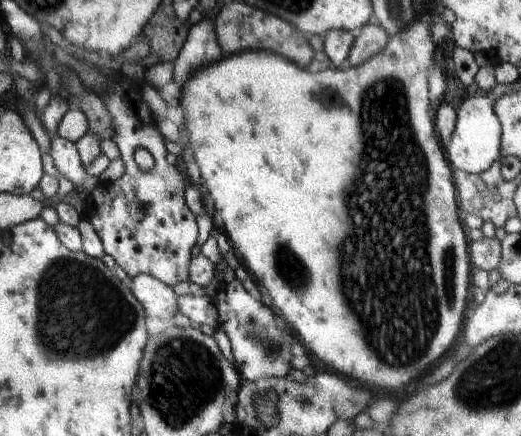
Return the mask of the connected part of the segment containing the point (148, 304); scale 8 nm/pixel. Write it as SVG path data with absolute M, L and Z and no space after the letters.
M137 275L131 280L129 289L133 296L142 304L146 316L157 316L170 324L175 313L177 295L172 287L157 280L151 275Z

